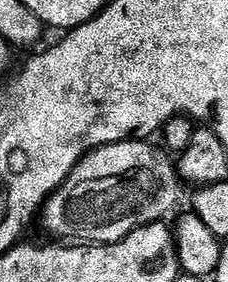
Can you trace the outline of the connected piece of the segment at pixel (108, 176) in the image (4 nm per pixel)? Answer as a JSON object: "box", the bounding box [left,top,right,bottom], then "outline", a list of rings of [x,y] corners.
{"box":[42,141,182,245],"outline":[[[129,141],[126,143],[111,143],[105,147],[97,147],[91,151],[84,160],[72,170],[70,177],[66,177],[66,181],[60,188],[44,202],[42,212],[42,220],[44,219],[44,227],[53,235],[56,241],[71,241],[76,245],[103,245],[106,243],[121,243],[122,240],[130,233],[134,233],[140,227],[145,227],[148,223],[159,223],[165,218],[164,214],[175,205],[180,199],[180,187],[182,188],[182,180],[176,173],[175,162],[159,146],[151,147],[153,144],[148,141]]]}

